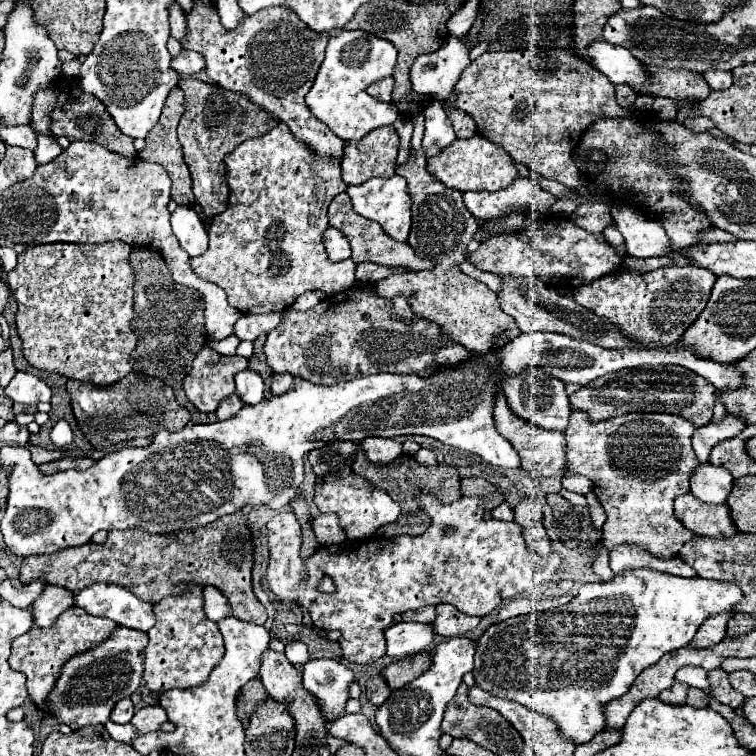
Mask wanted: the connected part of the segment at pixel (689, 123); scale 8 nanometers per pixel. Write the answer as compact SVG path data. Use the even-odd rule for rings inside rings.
M687 116L687 120L683 120L683 124L693 132L707 132L707 130L715 128L713 120L707 118L707 116L693 116L693 118Z

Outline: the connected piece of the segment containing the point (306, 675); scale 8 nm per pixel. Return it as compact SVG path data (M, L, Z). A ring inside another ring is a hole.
M309 660L303 664L303 686L315 696L325 722L333 722L345 712L349 686L355 682L353 672L337 660Z

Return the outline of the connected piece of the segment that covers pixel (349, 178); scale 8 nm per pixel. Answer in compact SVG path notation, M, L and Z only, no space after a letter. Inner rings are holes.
M381 126L359 142L345 142L343 180L359 186L369 178L391 178L395 174L399 136L393 126Z

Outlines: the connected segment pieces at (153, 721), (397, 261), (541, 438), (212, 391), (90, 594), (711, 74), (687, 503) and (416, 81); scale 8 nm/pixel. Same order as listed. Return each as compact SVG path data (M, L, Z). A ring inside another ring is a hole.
M153 704L153 706L145 706L141 708L135 716L133 716L133 726L141 732L141 734L147 734L147 732L155 732L159 730L159 726L167 720L165 716L165 710L159 706L159 704Z
M341 192L333 198L327 216L329 216L329 226L341 230L347 236L351 250L353 250L351 258L355 260L355 264L375 262L375 264L385 264L385 266L405 266L409 270L433 270L435 268L435 264L431 260L417 256L409 244L403 244L403 242L397 242L397 240L391 240L389 236L385 236L385 232L379 228L377 222L371 222L371 220L359 216L357 212L353 212L347 192Z
M503 392L495 394L495 406L493 406L493 420L495 420L495 428L497 432L511 442L511 446L517 450L517 454L523 460L523 468L537 472L541 476L565 476L567 468L565 468L565 438L563 432L555 432L555 430L545 430L539 428L537 424L531 424L523 418L517 418L511 408L507 406L507 400L503 396Z
M203 346L183 380L185 396L199 412L215 412L221 400L235 394L233 376L245 370L245 366L247 358L221 356L209 346Z
M97 582L75 594L75 606L87 610L93 616L115 620L119 626L147 632L155 624L153 606L143 602L127 588L117 584Z
M707 70L703 78L711 86L711 90L725 90L733 84L731 72L723 72L723 70Z
M683 494L675 500L675 512L685 528L699 536L731 538L737 532L727 504L709 506L699 502L693 494Z
M449 38L439 50L417 56L411 66L411 88L443 102L455 88L461 72L469 66L469 50L459 38Z

